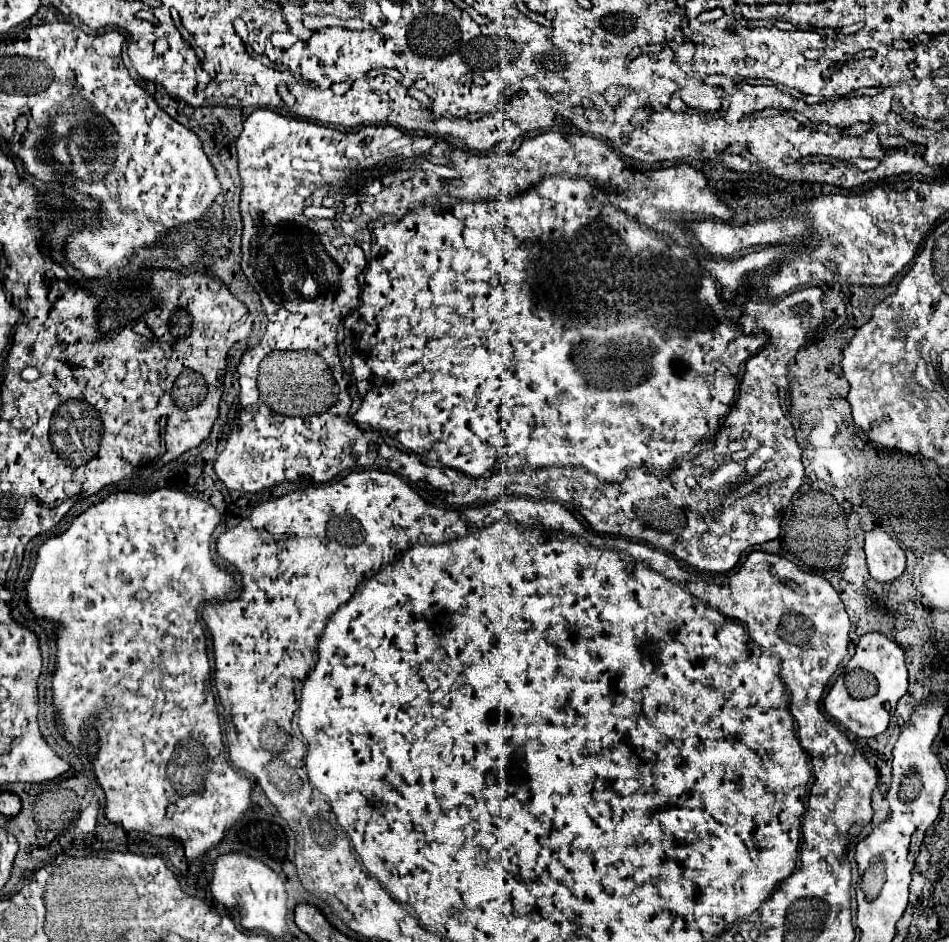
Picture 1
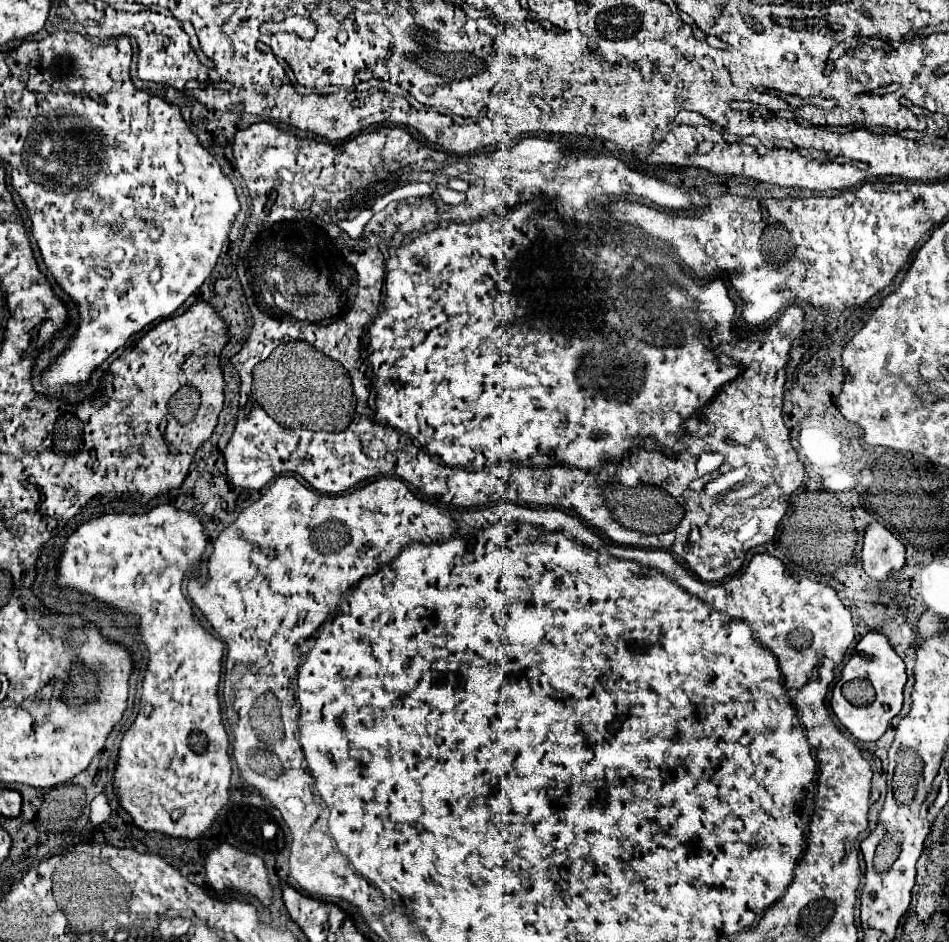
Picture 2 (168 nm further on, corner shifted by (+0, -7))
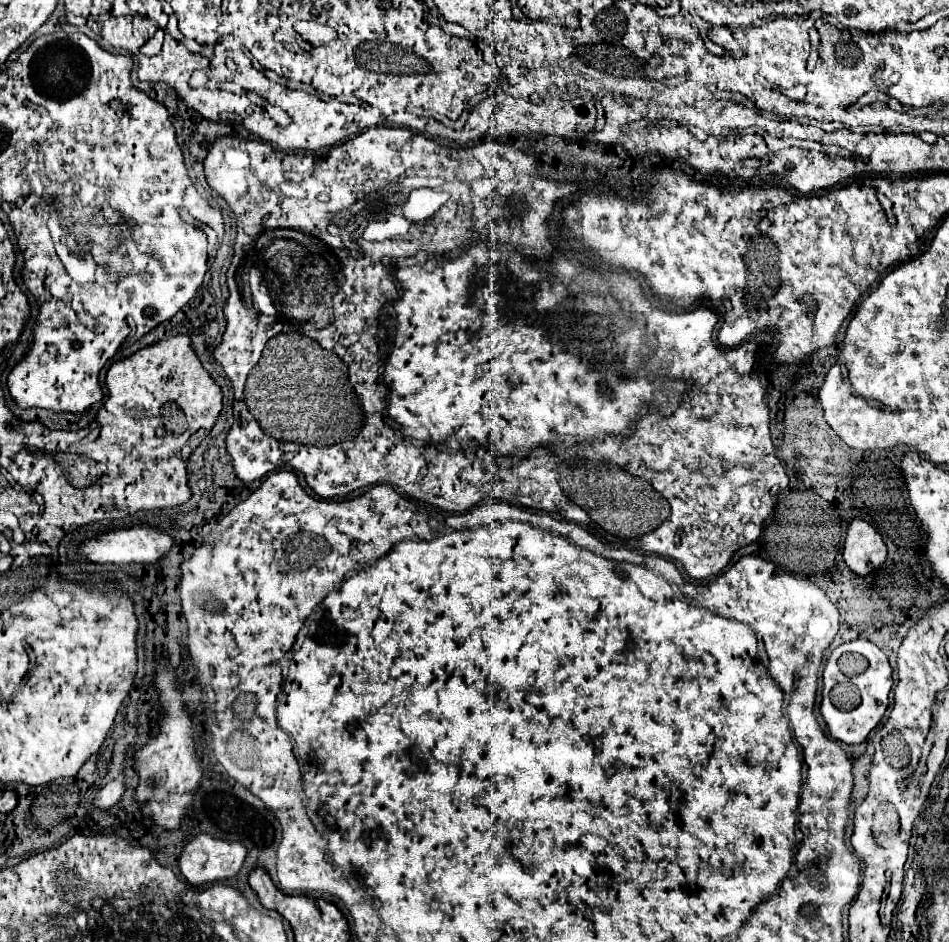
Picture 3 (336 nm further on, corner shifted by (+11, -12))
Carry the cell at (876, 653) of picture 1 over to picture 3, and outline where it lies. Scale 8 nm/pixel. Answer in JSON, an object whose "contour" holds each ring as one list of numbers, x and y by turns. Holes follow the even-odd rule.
{"contour":[[856,639,832,651,822,677,824,689,820,713,828,725,830,735,846,745,864,743,870,731,882,721,888,707,888,693,892,689,892,667,888,657,874,643]]}

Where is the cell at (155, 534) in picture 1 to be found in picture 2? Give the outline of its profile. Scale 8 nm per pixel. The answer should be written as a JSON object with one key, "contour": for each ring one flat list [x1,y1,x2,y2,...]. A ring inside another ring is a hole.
{"contour":[[157,506,151,512,143,514,143,516,129,516,129,514,105,514,101,518,83,522,73,536,69,536,63,556,59,560,59,584,61,586,71,586,77,588,81,592,87,592,91,596,95,596,101,602,107,602,111,606,115,606,121,612,129,612,133,618,139,620,141,626,141,638,149,650,149,666,147,666,147,676,143,682,143,696,141,696,141,710,137,716,137,722,127,730,127,736,123,736,121,742,121,750,119,750,119,760,117,760,117,770,115,770,115,786,117,786,117,796,121,800,121,806,131,814,133,822,151,832,163,832,167,836,177,836,177,838,199,838,207,828,211,828,213,820,217,818,219,810,227,804,229,800,229,786,231,786,231,762,227,756,227,732,221,724,221,714,219,714,219,700,217,700,217,686,219,686,219,676,221,676,221,658,223,658,223,642,215,640,211,634,207,634,197,620,193,618,191,606,187,604,183,592,181,592,181,582,183,576,187,572,189,566,197,566,201,556,205,552,205,532,203,526,199,522,197,516,189,514,189,512,181,512,173,506],[199,732,203,736,207,736,207,748,203,752,195,752,191,746,191,736]]}

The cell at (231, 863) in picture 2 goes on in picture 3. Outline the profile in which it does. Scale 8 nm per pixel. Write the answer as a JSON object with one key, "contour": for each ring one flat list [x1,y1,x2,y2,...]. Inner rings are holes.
{"contour":[[210,835,194,837,180,855,180,871,194,887,214,881,226,881,240,873,246,849,240,843,226,843]]}

